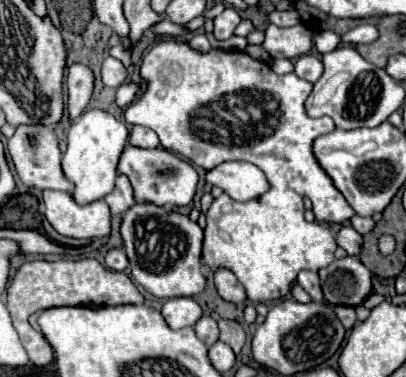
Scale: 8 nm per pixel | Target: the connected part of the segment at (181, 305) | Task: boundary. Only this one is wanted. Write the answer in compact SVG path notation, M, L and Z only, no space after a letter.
M169 298L163 304L161 314L165 322L169 324L169 328L179 330L185 326L193 326L201 318L203 312L201 312L201 306L193 298Z

